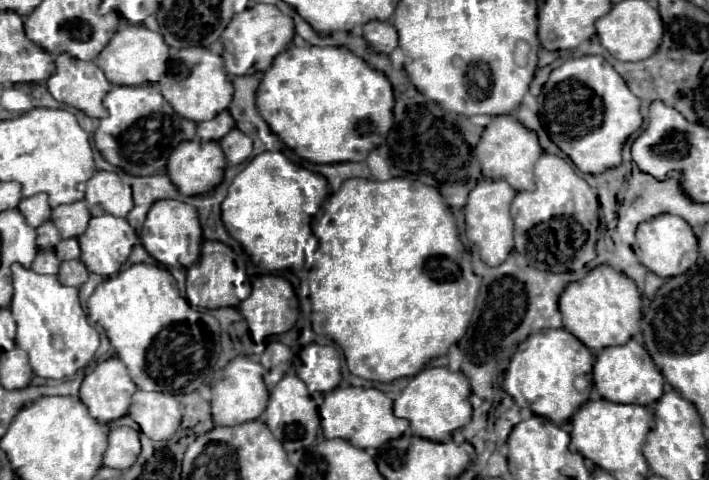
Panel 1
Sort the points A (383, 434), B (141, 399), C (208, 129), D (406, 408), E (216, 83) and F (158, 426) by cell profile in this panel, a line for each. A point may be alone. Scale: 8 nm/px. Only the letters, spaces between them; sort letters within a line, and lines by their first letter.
A
B F
C
D
E

